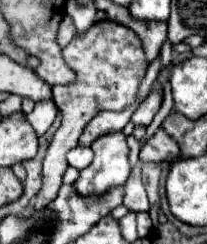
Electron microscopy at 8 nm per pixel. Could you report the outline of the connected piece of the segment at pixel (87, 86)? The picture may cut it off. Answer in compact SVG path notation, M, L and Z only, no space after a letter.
M110 19L94 23L90 31L84 33L82 37L74 37L72 43L64 47L62 55L64 55L64 63L76 71L78 79L66 87L62 85L52 87L52 99L56 107L62 111L62 125L58 127L44 157L44 171L42 171L44 183L38 195L32 199L34 209L46 207L58 195L58 189L62 185L62 175L68 167L66 155L70 149L78 145L78 137L82 129L88 125L88 121L104 109L122 111L138 103L138 87L148 69L146 53L142 51L142 41L138 39L138 35L134 35L130 27L120 27L120 23L114 23Z

